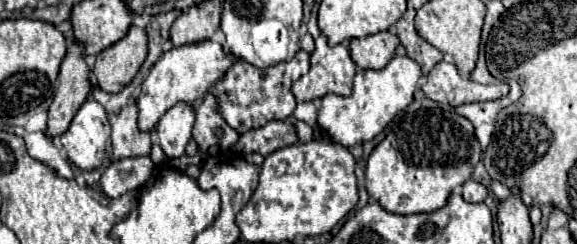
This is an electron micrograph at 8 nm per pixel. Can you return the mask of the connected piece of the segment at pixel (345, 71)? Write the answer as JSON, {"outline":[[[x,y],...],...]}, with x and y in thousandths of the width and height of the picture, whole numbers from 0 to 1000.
{"outline":[[[556,139],[546,164],[546,205],[539,221],[539,279],[508,344],[508,385],[515,418],[532,418],[560,402],[577,377],[588,393],[608,393],[615,320],[615,254],[594,180],[570,189],[567,156]]]}

